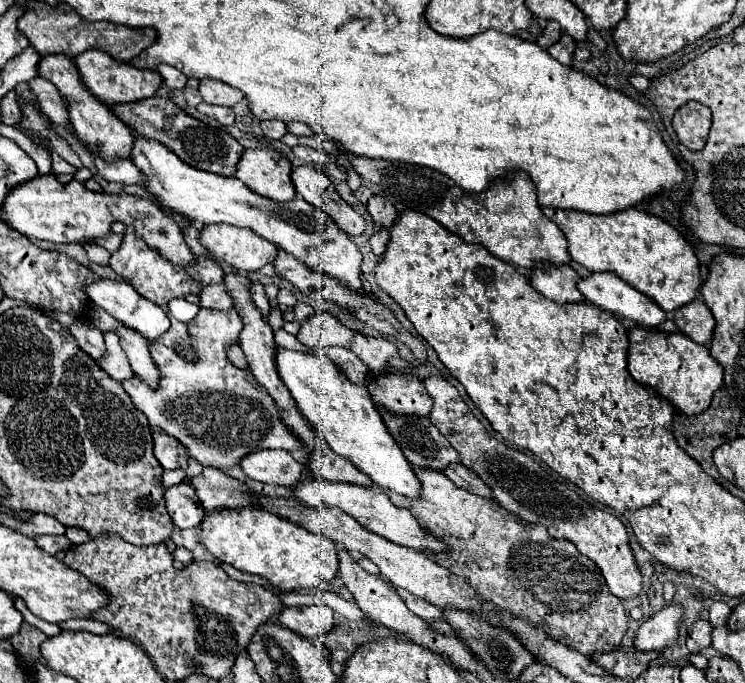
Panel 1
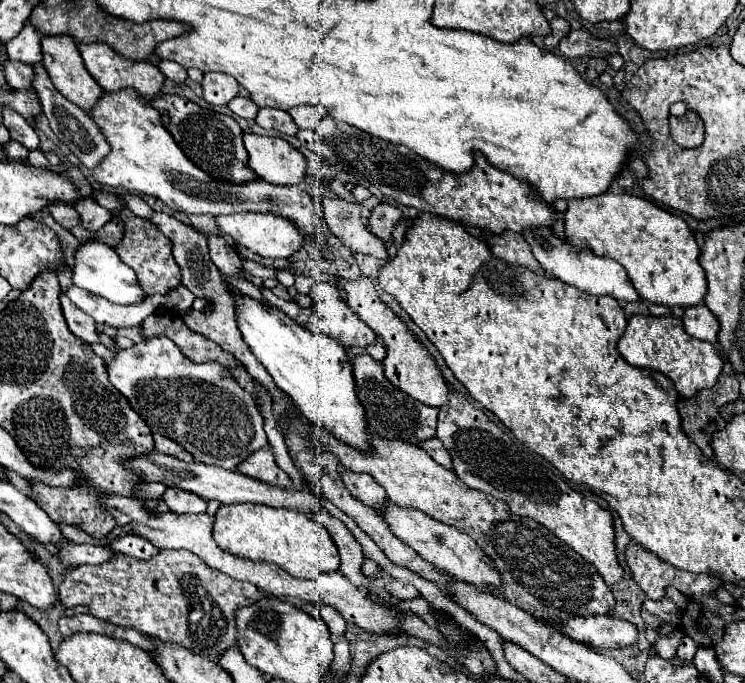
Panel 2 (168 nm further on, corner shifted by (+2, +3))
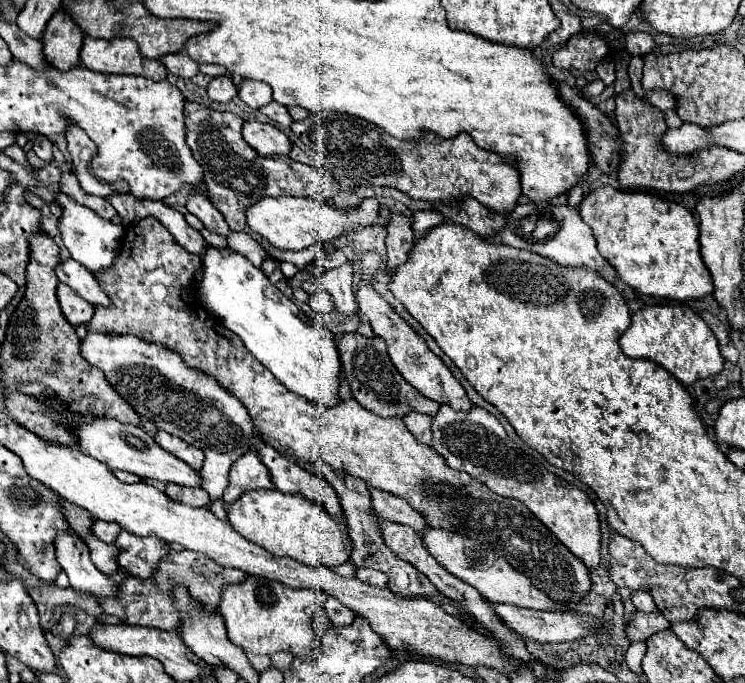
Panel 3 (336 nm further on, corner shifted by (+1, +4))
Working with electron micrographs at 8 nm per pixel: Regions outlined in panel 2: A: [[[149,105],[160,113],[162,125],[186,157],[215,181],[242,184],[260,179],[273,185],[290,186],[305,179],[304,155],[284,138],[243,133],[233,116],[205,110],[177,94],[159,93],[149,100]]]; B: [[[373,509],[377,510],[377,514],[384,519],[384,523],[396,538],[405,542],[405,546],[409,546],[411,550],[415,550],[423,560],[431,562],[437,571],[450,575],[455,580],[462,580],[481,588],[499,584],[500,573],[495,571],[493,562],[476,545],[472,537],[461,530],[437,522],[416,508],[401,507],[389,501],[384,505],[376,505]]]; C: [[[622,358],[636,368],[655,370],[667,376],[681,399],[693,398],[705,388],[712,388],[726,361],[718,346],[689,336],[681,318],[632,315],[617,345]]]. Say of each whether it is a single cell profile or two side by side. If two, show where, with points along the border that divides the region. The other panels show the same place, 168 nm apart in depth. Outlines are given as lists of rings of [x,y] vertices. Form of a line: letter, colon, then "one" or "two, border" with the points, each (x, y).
A: two, border (243, 133), (242, 143), (247, 154), (247, 166), (257, 178)
B: one
C: one

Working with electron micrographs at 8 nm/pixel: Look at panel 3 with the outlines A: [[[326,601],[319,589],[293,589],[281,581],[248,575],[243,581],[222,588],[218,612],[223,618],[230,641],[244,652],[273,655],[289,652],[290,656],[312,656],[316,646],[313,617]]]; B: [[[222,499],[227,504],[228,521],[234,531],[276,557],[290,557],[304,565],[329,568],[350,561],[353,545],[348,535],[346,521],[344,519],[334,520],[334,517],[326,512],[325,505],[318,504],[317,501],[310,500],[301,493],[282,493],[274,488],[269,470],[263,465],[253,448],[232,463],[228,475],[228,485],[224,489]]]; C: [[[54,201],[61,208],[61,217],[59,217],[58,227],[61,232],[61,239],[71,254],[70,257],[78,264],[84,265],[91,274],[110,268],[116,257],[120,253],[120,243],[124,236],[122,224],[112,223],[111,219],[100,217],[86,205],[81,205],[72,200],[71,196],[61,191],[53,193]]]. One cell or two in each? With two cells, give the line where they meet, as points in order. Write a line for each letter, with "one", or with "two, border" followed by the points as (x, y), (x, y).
A: one
B: two, border (273, 488), (257, 488), (243, 492), (227, 505)
C: one

